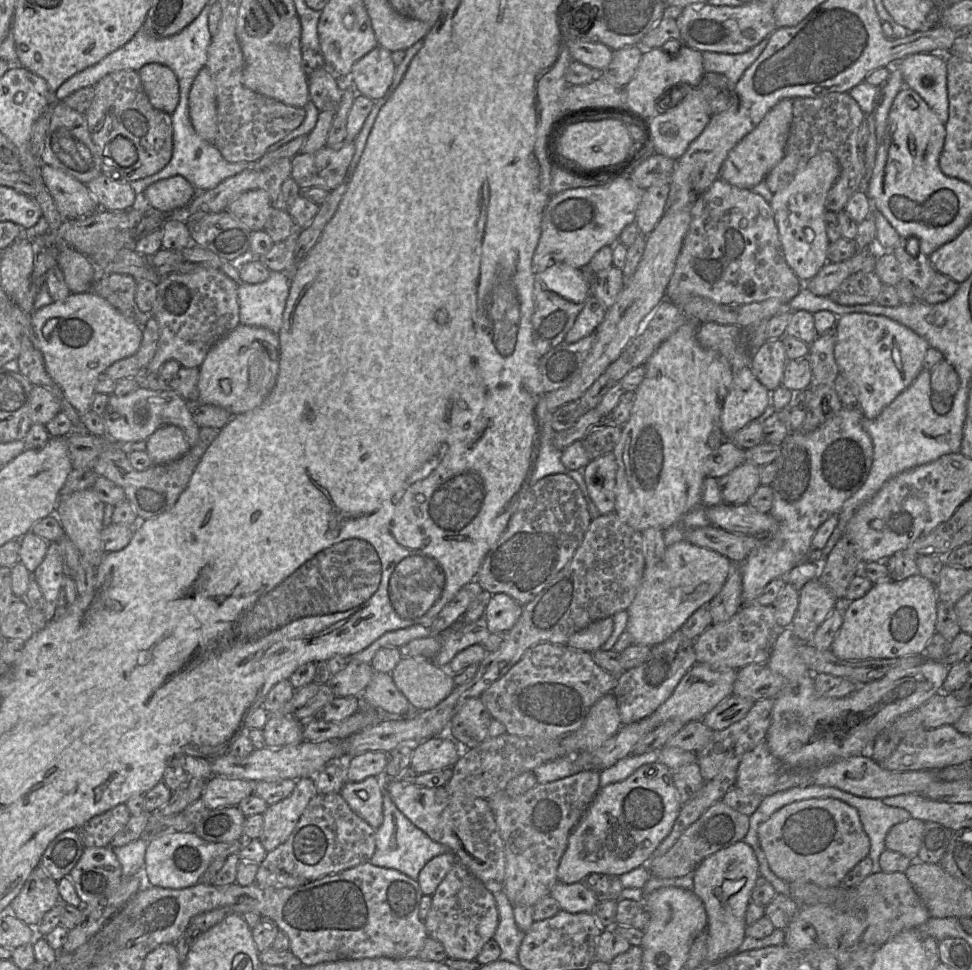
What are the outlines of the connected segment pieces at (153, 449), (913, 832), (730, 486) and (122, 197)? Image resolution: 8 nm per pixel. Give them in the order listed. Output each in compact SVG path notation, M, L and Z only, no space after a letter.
M164 425L145 442L152 465L167 464L184 456L189 450L184 432L175 425Z
M910 818L894 825L885 837L887 850L898 852L913 862L916 861L922 842L924 823L920 819Z
M745 462L717 480L724 503L746 505L760 486L759 467Z
M102 173L86 185L103 210L125 210L136 203L135 192L127 181L113 180Z

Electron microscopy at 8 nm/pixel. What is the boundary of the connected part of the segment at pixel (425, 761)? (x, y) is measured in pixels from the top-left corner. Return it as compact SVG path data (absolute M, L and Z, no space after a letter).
M448 735L432 737L414 746L411 767L418 774L451 768L461 753L462 748Z

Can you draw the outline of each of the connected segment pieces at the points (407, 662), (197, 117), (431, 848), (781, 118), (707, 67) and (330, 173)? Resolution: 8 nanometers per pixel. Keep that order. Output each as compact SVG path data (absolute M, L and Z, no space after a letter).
M402 657L391 675L411 708L418 712L434 708L456 687L453 674L423 657Z
M207 66L199 71L191 86L189 116L196 133L215 144L218 132L216 87Z
M384 780L384 795L383 795L383 823L382 825L377 829L376 831L376 849L375 852L372 856L372 858L369 860L369 862L377 867L382 867L382 868L389 868L389 869L394 869L397 870L407 876L409 876L410 878L414 879L414 880L418 880L420 871L422 870L422 868L427 864L427 862L429 862L431 859L433 859L434 857L441 855L445 852L447 852L447 848L438 843L433 841L431 838L429 838L422 830L420 830L419 828L417 828L394 804L394 802L392 801L390 795L387 793L387 791L385 790L385 783L387 780Z
M793 99L780 100L768 111L757 127L729 152L720 168L719 179L742 189L751 189L761 183L785 155L792 119Z
M769 37L763 39L759 44L751 50L739 54L726 54L704 51L703 67L706 73L720 73L727 77L730 83L730 91L732 91L743 73L751 64L759 57L767 46Z
M345 141L337 147L324 146L313 153L298 153L291 159L291 177L301 189L337 188L345 178L355 153L354 142Z

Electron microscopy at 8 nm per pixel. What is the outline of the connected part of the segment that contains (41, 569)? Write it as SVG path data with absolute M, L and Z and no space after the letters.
M58 542L48 545L41 564L32 573L44 598L41 610L47 622L54 619L61 584L65 577Z

